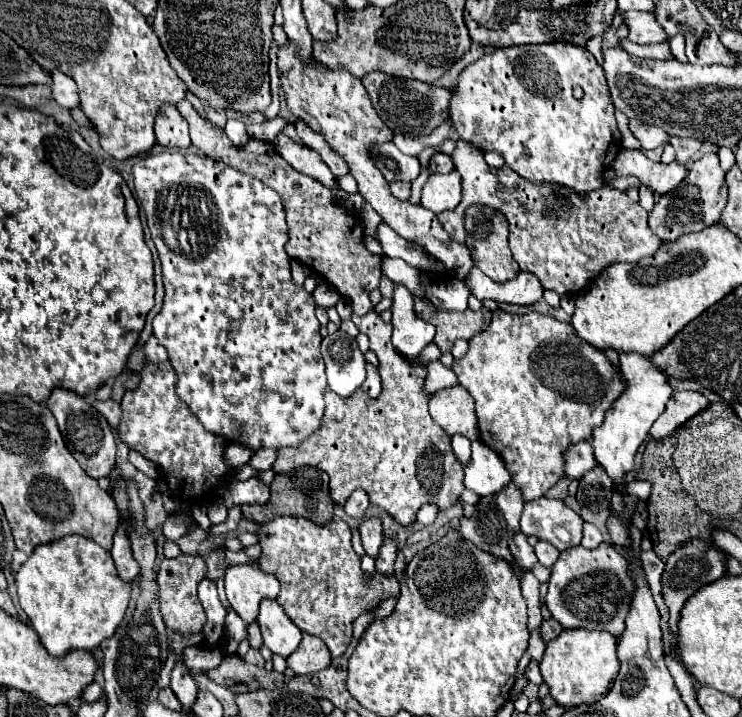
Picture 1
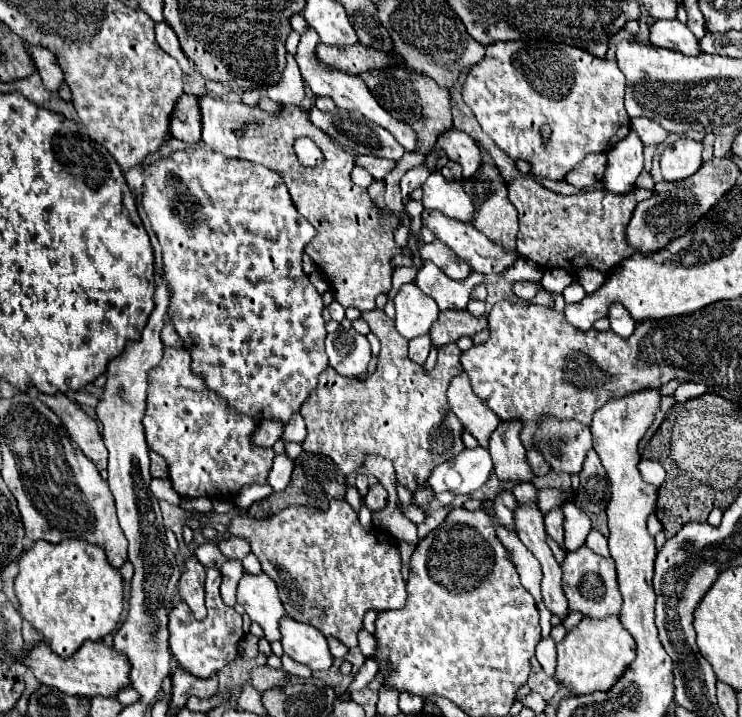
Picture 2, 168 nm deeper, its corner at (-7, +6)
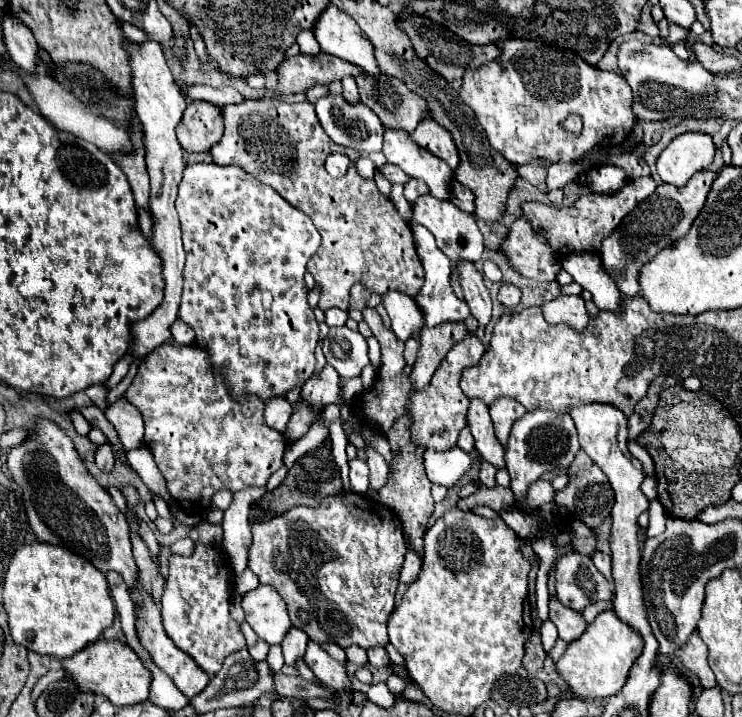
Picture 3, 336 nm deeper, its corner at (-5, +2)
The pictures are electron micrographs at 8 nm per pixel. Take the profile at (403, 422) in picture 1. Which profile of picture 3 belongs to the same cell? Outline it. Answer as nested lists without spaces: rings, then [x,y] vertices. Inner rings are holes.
[[[365,308],[363,320],[369,324],[369,328],[373,330],[373,336],[381,344],[381,366],[379,366],[375,384],[355,398],[355,408],[357,408],[359,420],[369,428],[373,428],[381,434],[387,434],[387,430],[395,424],[395,420],[407,416],[411,420],[409,436],[411,436],[411,442],[415,442],[415,446],[423,446],[425,450],[435,448],[435,452],[445,452],[447,448],[455,448],[457,436],[463,430],[463,426],[467,424],[465,414],[469,408],[469,398],[459,388],[459,378],[461,378],[463,368],[477,364],[479,358],[483,356],[485,346],[481,344],[481,340],[475,338],[473,334],[469,334],[465,340],[455,344],[447,352],[447,356],[443,358],[439,368],[435,370],[431,384],[425,390],[415,390],[409,376],[403,374],[403,368],[407,366],[405,358],[403,358],[405,344],[389,328],[385,328],[385,324],[375,308]]]

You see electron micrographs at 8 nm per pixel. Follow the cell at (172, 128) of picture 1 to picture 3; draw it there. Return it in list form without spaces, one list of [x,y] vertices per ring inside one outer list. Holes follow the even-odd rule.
[[[195,100],[189,102],[177,126],[177,140],[187,152],[207,152],[223,136],[221,112],[217,106]]]

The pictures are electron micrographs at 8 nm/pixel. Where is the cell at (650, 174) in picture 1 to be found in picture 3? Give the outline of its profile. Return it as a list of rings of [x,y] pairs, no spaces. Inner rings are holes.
[[[687,132],[669,142],[659,154],[657,170],[663,182],[673,186],[685,186],[689,178],[707,168],[715,156],[715,144],[709,134]]]

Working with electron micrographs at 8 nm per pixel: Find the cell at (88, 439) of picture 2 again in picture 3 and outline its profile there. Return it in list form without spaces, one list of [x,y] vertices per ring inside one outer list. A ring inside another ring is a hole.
[[[109,442],[101,444],[97,450],[95,450],[95,464],[101,472],[109,472],[115,464],[115,456],[113,456],[113,450],[109,446]]]

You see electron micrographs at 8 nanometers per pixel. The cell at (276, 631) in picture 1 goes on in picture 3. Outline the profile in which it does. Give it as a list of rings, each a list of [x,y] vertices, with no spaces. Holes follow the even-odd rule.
[[[309,640],[307,644],[303,660],[313,670],[313,674],[321,680],[323,686],[333,688],[337,692],[351,692],[351,682],[347,678],[345,666],[333,660],[327,652],[323,652],[323,648],[313,640]]]

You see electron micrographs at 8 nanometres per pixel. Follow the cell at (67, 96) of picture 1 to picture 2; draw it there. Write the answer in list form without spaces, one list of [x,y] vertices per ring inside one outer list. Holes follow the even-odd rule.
[[[25,42],[25,48],[29,52],[29,56],[33,58],[33,64],[37,68],[37,74],[41,76],[43,84],[49,88],[49,90],[59,90],[59,86],[63,84],[63,78],[61,78],[61,68],[55,60],[55,56],[43,48],[43,46],[33,46],[29,42]]]

